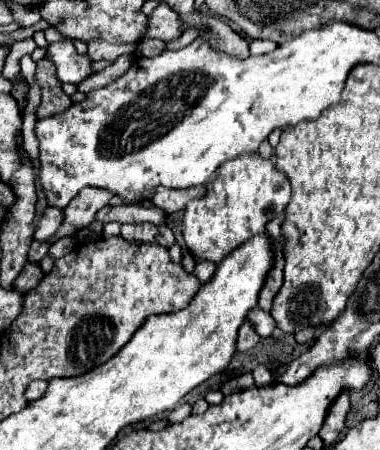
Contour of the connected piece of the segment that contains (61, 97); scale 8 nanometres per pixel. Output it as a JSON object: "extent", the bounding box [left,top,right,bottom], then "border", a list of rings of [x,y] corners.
{"extent":[34,58,74,120],"border":[[[42,58],[42,60],[38,62],[36,74],[34,74],[34,80],[38,82],[38,86],[40,86],[40,90],[42,90],[42,102],[40,102],[40,106],[36,108],[36,118],[38,118],[38,120],[50,118],[50,116],[54,116],[54,114],[58,114],[58,112],[64,112],[64,110],[68,110],[68,108],[74,104],[74,102],[70,100],[70,96],[66,96],[66,94],[62,92],[62,86],[60,86],[60,82],[56,80],[54,72],[56,72],[56,68],[54,68],[46,58]]]}

